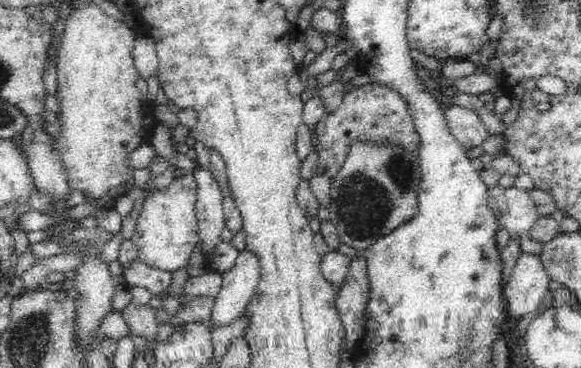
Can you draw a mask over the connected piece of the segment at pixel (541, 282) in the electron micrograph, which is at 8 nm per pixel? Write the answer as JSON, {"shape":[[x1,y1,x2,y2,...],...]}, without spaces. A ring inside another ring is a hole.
{"shape":[[522,253,518,257,516,266,504,289,504,294,506,294,506,300,510,307,510,313,518,318,528,313,537,314,538,310,542,307,544,296,549,292,550,281,549,274,545,271,540,257]]}

